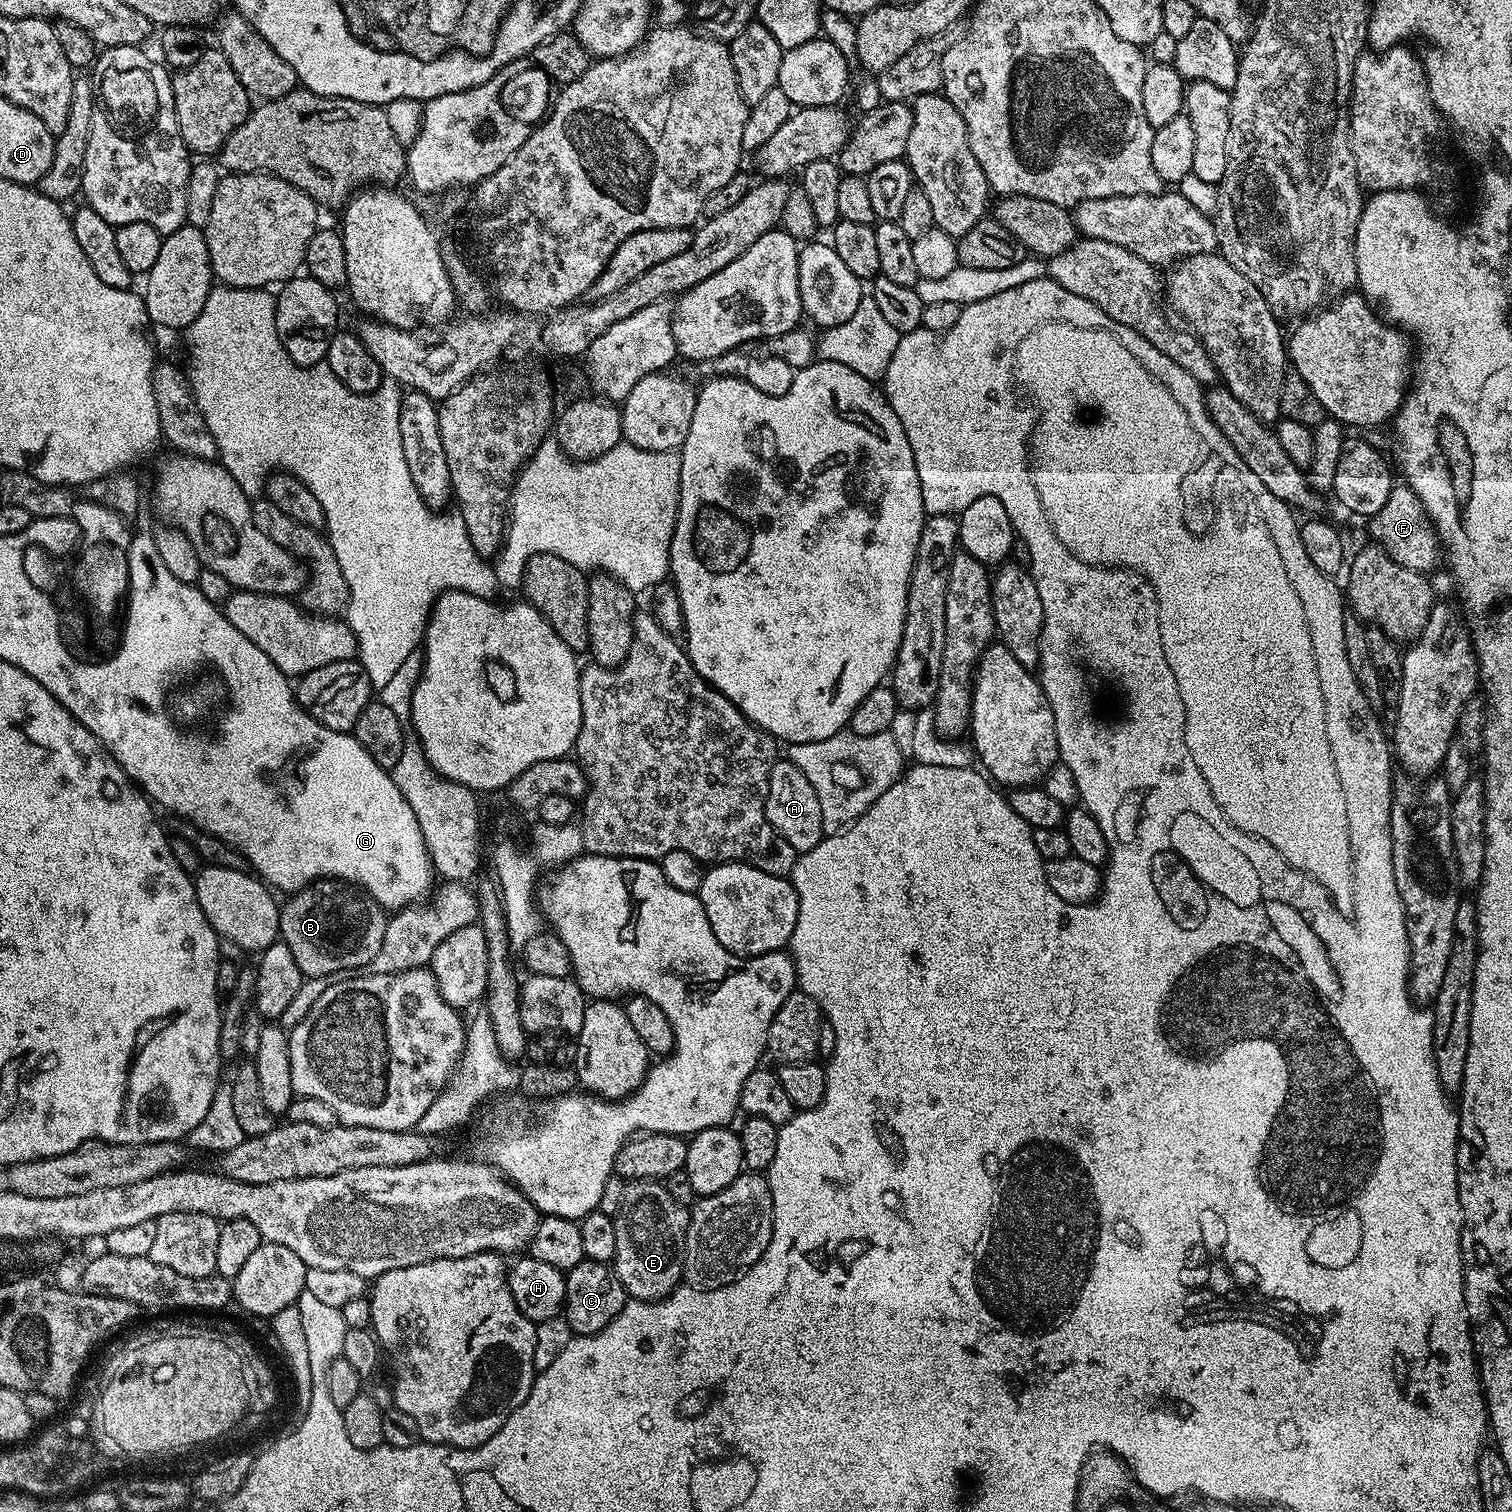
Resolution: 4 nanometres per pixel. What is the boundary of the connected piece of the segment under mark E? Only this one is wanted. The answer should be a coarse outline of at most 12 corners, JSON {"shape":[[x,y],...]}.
{"shape":[[629,1180],[614,1212],[616,1277],[633,1300],[684,1280],[685,1205]]}

